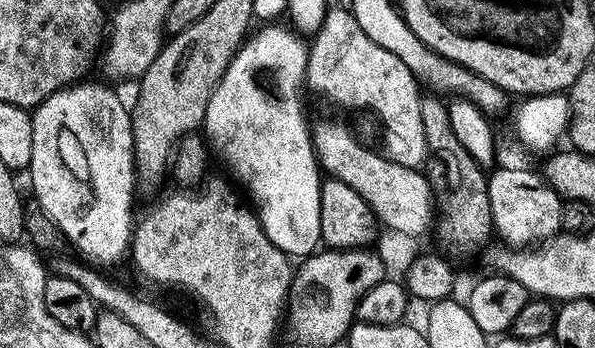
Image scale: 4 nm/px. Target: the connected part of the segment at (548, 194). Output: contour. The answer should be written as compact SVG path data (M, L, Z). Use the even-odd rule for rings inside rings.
M500 168L488 176L488 193L492 211L492 227L497 237L501 236L505 245L513 248L526 248L539 245L561 231L560 219L564 205L556 191L548 185L539 171L531 172L528 168Z

